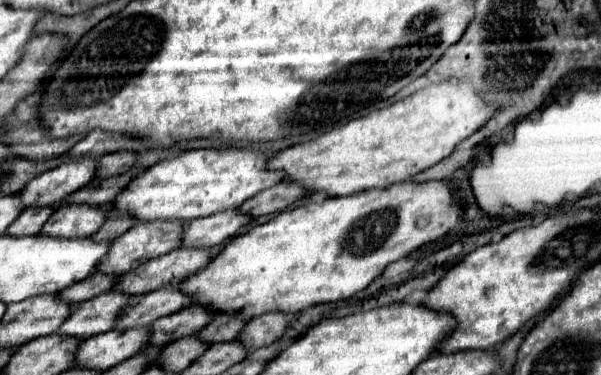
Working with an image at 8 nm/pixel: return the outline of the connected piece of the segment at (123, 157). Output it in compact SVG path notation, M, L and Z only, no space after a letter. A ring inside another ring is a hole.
M128 151L102 155L102 157L100 157L100 163L98 163L98 169L96 169L96 177L106 179L106 177L122 175L122 173L126 173L128 169L132 169L134 161L136 161L136 153L128 153Z

